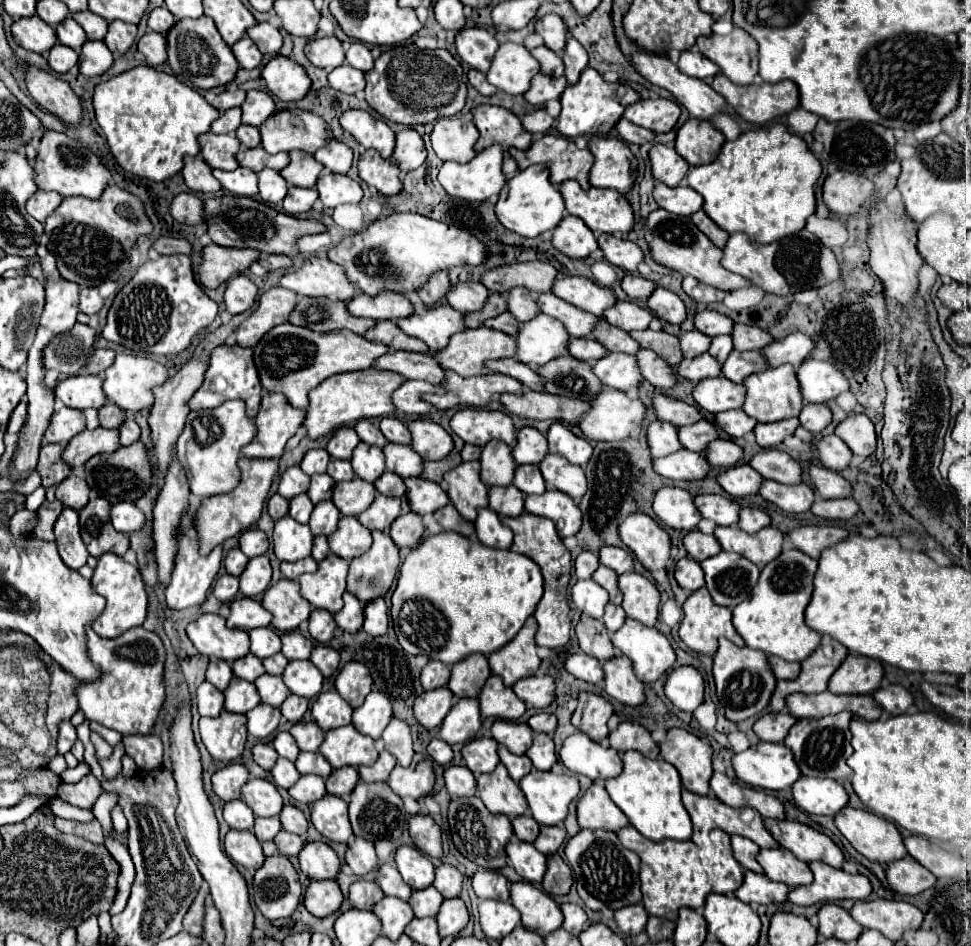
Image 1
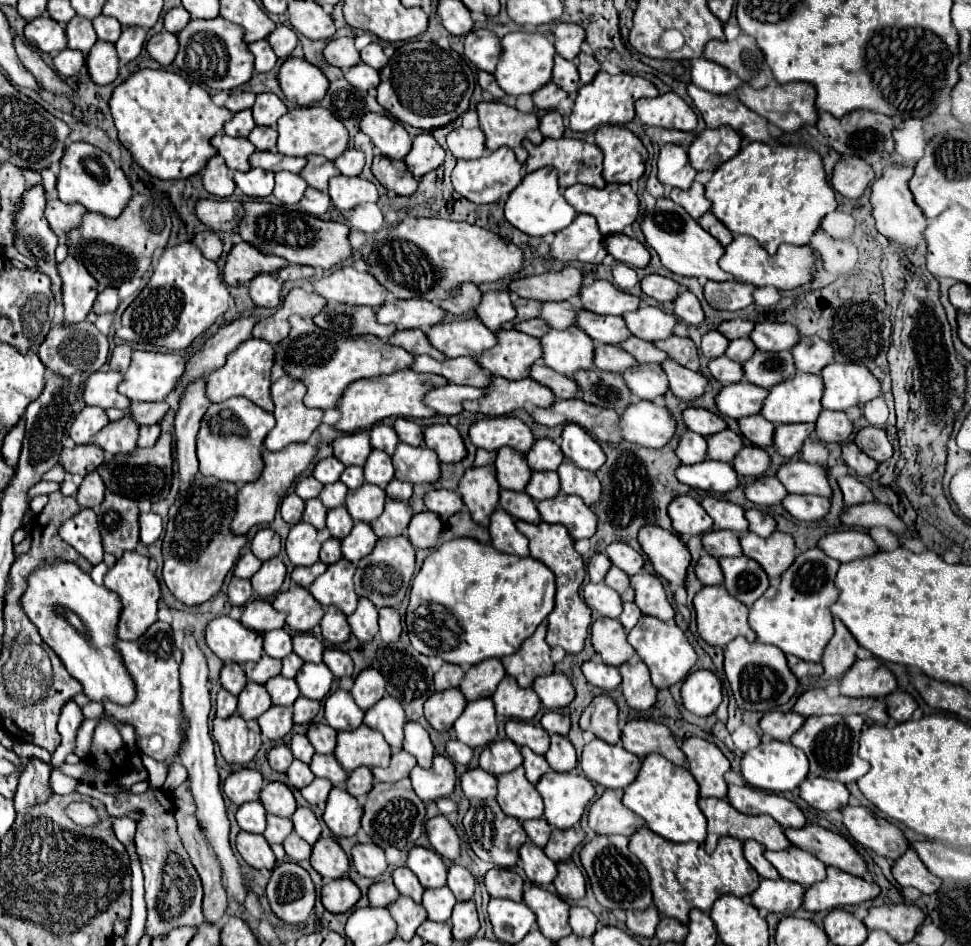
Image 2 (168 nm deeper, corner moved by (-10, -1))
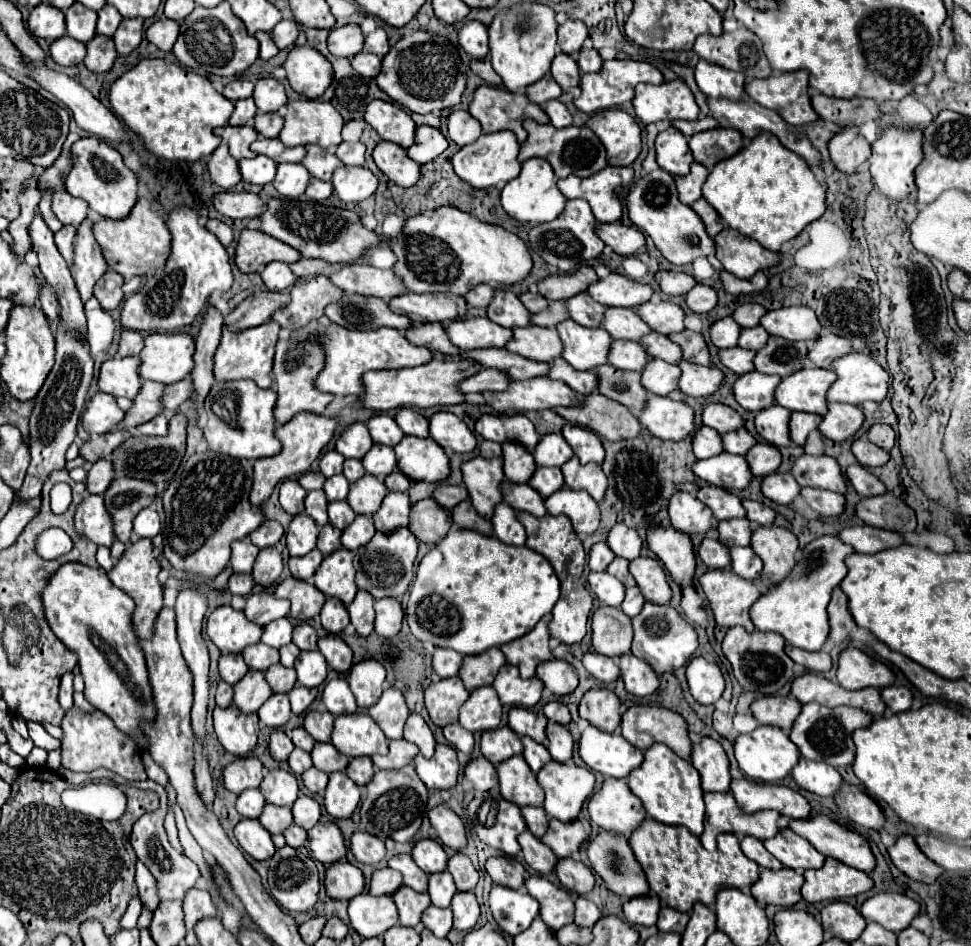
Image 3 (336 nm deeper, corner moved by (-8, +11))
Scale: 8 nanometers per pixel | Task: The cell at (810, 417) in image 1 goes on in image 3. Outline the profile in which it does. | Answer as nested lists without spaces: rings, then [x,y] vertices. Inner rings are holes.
[[[829,404],[829,412],[823,416],[823,422],[819,424],[819,430],[825,438],[833,442],[843,442],[859,432],[863,426],[863,412],[859,406],[851,404]]]

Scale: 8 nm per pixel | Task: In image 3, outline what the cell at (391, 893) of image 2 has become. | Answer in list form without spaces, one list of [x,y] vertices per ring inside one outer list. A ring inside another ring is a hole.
[[[387,866],[387,868],[373,872],[373,878],[371,878],[371,894],[373,896],[383,896],[383,894],[391,896],[401,886],[403,886],[403,876],[397,870]]]

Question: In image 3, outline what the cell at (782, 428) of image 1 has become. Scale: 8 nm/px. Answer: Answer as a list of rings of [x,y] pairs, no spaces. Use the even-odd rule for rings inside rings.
[[[791,412],[791,422],[789,422],[789,428],[791,428],[791,440],[793,444],[799,444],[803,446],[809,432],[815,430],[819,426],[823,418],[819,414],[807,414],[807,412]]]

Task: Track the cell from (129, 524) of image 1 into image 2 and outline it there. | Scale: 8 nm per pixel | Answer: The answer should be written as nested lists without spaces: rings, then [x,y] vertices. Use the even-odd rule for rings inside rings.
[[[141,512],[139,514],[139,528],[141,528],[141,542],[149,546],[161,536],[163,520],[155,512]]]

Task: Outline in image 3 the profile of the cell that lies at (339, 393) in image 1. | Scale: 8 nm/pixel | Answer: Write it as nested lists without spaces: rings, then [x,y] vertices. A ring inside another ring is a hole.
[[[431,360],[425,366],[401,368],[401,370],[371,370],[363,378],[365,394],[361,396],[363,406],[387,412],[393,408],[431,408],[431,406],[449,406],[463,404],[465,394],[457,388],[457,384],[483,368],[473,364],[473,360]]]

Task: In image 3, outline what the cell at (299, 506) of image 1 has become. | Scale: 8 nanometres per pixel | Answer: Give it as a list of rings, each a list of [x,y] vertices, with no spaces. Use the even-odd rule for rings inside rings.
[[[313,490],[305,498],[305,514],[315,520],[317,526],[325,526],[327,520],[327,498],[323,490]]]

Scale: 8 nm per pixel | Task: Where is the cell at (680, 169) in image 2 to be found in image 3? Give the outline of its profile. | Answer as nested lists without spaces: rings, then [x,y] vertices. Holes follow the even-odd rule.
[[[669,126],[667,130],[659,132],[655,140],[657,150],[657,164],[673,176],[689,174],[691,166],[691,150],[687,146],[687,138],[677,128]]]

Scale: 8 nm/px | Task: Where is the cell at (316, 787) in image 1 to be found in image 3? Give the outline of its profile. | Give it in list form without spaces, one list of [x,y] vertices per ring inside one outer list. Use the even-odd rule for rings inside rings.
[[[315,766],[309,768],[305,774],[301,774],[303,778],[303,784],[313,792],[313,794],[323,794],[325,792],[325,786],[327,786],[327,774],[317,770]]]

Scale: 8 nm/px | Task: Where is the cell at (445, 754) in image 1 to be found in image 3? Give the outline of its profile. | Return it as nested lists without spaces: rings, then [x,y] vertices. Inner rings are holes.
[[[449,724],[443,728],[443,734],[447,738],[447,742],[465,752],[465,754],[471,754],[473,752],[473,746],[475,746],[475,740],[473,740],[473,734],[469,730],[465,730],[461,724]]]

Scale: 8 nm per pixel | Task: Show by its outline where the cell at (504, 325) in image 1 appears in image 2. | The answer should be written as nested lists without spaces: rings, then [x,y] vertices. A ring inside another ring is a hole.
[[[531,318],[531,320],[523,320],[523,322],[519,322],[519,324],[515,324],[515,328],[519,330],[519,332],[523,332],[523,334],[529,334],[529,336],[533,336],[533,338],[541,338],[547,330],[549,330],[549,326],[541,320],[541,318]]]

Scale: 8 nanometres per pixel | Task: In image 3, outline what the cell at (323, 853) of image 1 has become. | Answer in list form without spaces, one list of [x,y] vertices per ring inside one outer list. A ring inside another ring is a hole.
[[[321,820],[309,830],[307,848],[311,858],[323,862],[325,866],[339,862],[341,858],[345,858],[345,852],[347,852],[343,834],[339,826],[331,820]]]

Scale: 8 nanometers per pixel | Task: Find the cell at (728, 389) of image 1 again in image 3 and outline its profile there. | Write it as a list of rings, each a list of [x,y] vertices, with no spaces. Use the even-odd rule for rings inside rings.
[[[747,372],[739,376],[733,386],[735,400],[749,412],[759,412],[775,404],[775,388],[781,382],[779,376],[769,376],[761,372]]]

